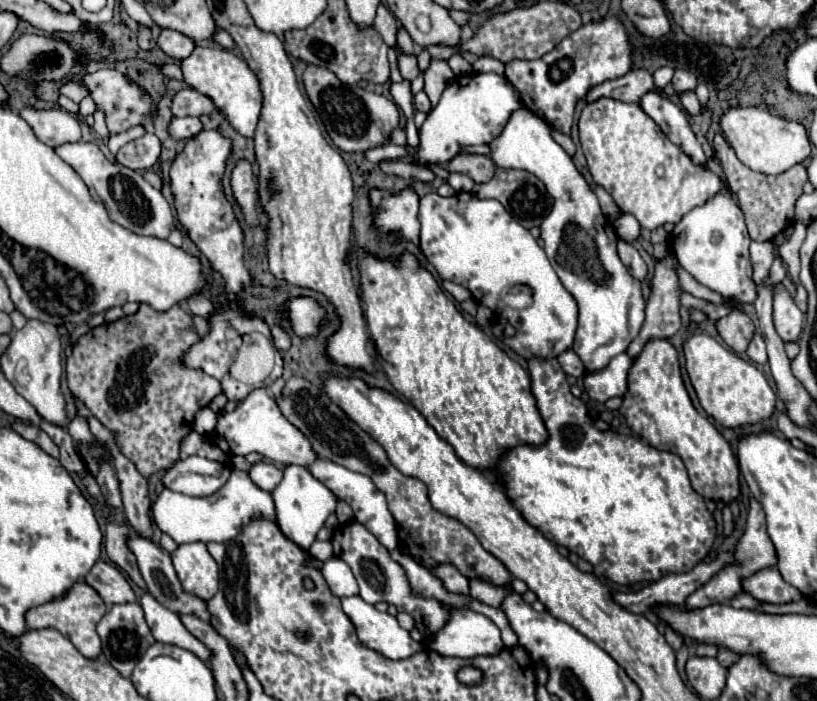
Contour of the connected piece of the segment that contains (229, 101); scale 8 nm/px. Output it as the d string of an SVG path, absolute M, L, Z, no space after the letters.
M196 46L192 54L180 62L180 70L188 86L192 86L194 90L214 100L216 108L226 116L226 120L234 126L234 130L238 130L242 136L248 136L248 138L254 136L258 114L262 108L262 92L254 72L248 68L248 64L242 58L222 48Z

